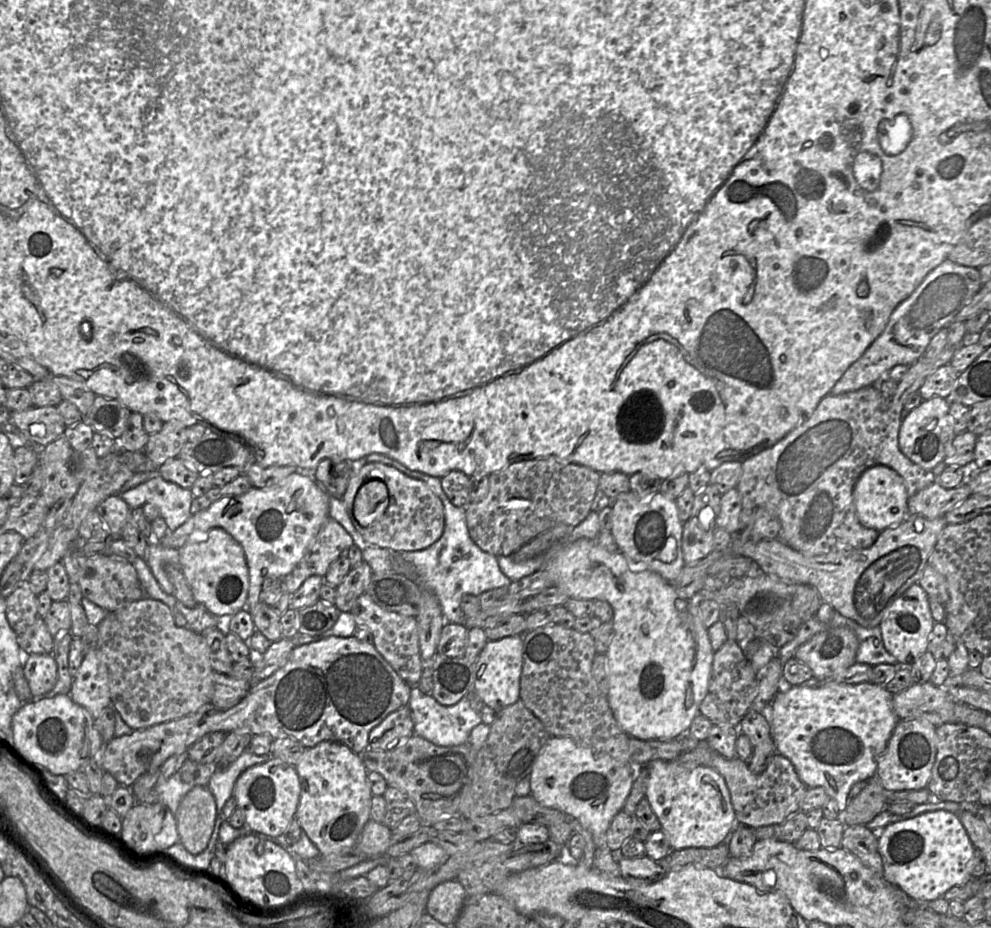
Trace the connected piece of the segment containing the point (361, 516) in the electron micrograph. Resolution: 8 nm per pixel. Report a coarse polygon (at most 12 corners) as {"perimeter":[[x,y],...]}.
{"perimeter":[[371,480],[358,489],[353,515],[368,527],[384,515],[386,484]]}

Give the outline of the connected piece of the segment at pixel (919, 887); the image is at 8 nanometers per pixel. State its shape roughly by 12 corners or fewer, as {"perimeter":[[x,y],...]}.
{"perimeter":[[936,810],[878,832],[883,878],[919,904],[972,878],[960,818]]}

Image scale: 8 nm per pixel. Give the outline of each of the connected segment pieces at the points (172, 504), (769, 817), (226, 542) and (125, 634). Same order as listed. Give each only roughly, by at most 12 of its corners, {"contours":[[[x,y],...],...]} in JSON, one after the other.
{"contours":[[[160,475],[119,494],[158,507],[168,531],[191,517],[194,496]],[[712,752],[736,820],[755,829],[800,811],[807,787],[779,753],[760,774]],[[212,528],[179,549],[198,605],[216,617],[246,608],[242,546]],[[150,597],[97,626],[133,730],[211,703],[201,634]]]}

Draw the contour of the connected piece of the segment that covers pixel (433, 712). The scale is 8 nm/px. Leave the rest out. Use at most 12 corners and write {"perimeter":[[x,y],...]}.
{"perimeter":[[412,686],[414,735],[437,746],[467,743],[482,723],[466,695],[443,706]]}

